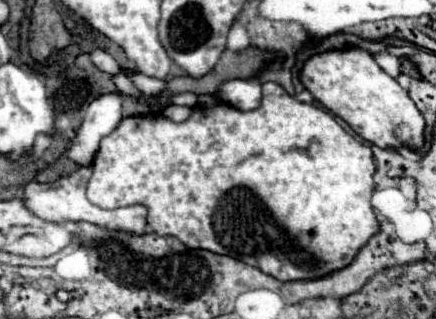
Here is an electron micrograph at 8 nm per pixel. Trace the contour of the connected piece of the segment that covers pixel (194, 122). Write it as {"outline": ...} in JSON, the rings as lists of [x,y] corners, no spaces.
{"outline":[[[262,83],[262,93],[264,93],[262,105],[252,111],[240,111],[228,105],[216,105],[216,107],[194,107],[194,113],[184,123],[174,123],[164,115],[154,115],[154,113],[122,119],[120,125],[110,135],[106,135],[106,139],[102,139],[100,149],[94,155],[92,177],[88,181],[88,199],[102,209],[116,209],[116,207],[140,203],[148,209],[148,225],[154,233],[162,237],[166,235],[178,237],[188,249],[206,249],[218,255],[230,255],[252,267],[258,267],[260,271],[276,277],[278,281],[320,279],[350,265],[358,255],[358,251],[380,231],[378,219],[370,205],[370,197],[376,187],[374,185],[376,165],[374,165],[372,145],[362,143],[354,135],[350,135],[328,111],[318,109],[316,105],[296,101],[278,83]]]}

